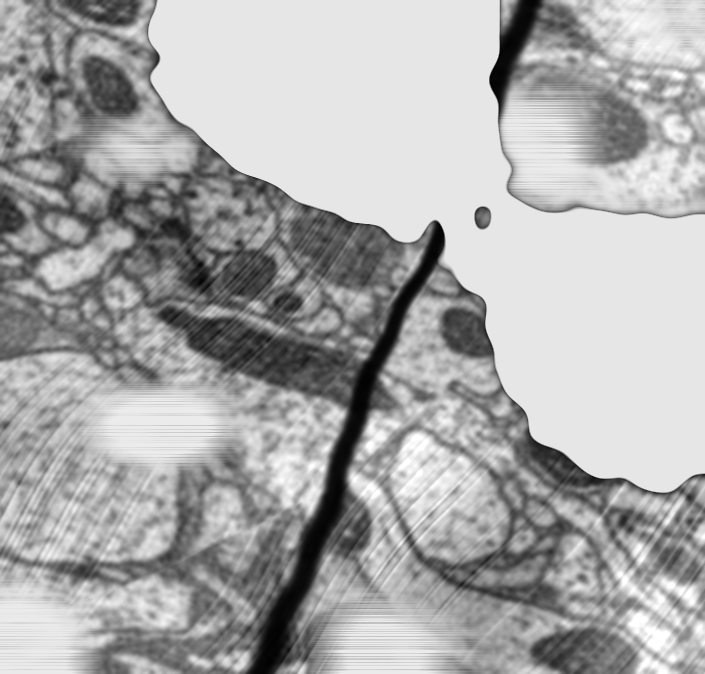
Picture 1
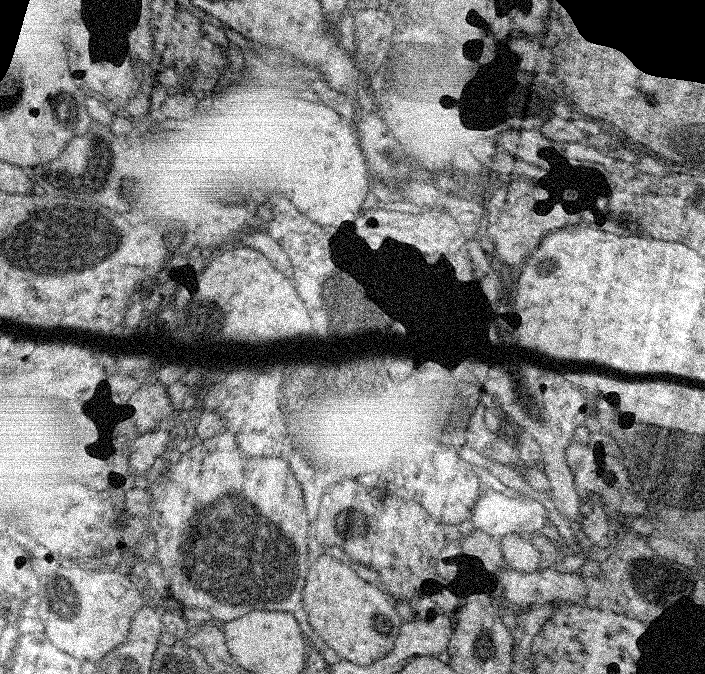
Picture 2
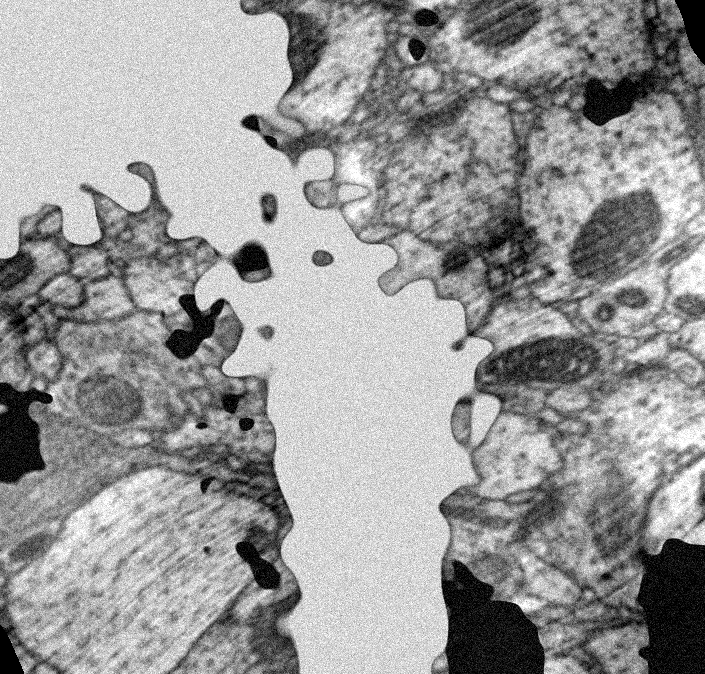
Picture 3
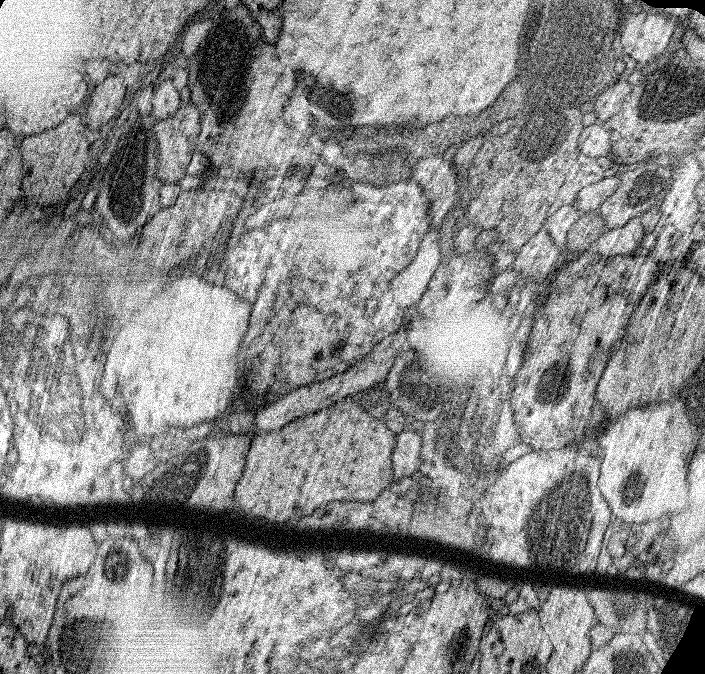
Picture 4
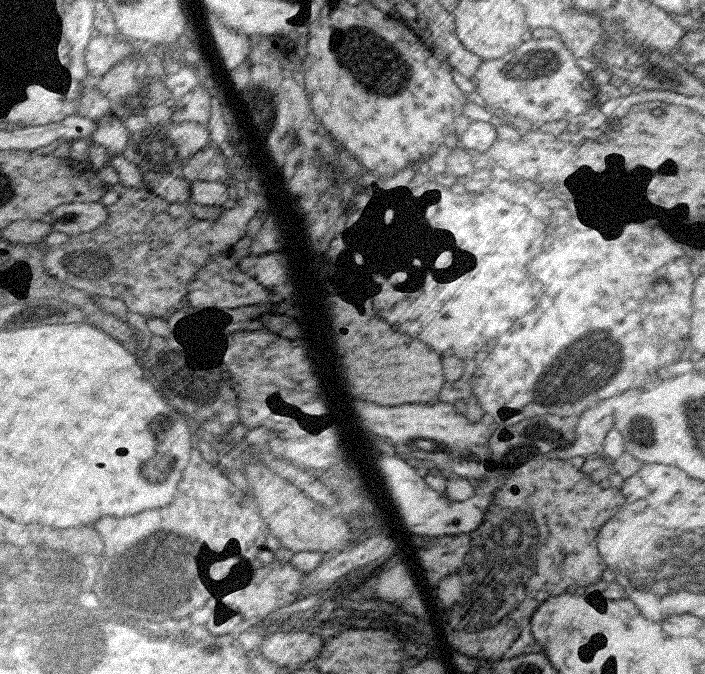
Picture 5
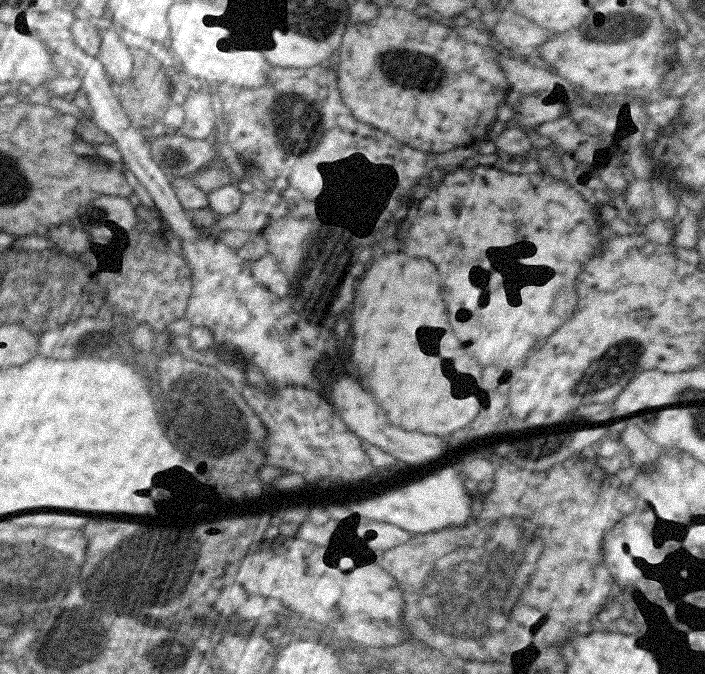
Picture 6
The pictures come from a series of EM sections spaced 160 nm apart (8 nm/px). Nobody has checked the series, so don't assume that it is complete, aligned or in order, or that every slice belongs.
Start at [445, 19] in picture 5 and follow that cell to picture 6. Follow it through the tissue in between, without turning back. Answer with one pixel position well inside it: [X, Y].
[523, 38]

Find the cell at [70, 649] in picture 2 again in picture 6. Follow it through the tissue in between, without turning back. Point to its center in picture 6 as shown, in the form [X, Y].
[557, 0]

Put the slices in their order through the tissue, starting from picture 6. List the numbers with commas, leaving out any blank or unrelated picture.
6, 5, 4, 3, 2, 1

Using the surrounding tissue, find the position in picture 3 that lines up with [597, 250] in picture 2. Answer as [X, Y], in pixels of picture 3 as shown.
[221, 596]

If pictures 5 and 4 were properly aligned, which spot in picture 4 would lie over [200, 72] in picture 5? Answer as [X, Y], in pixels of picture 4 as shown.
[652, 256]

